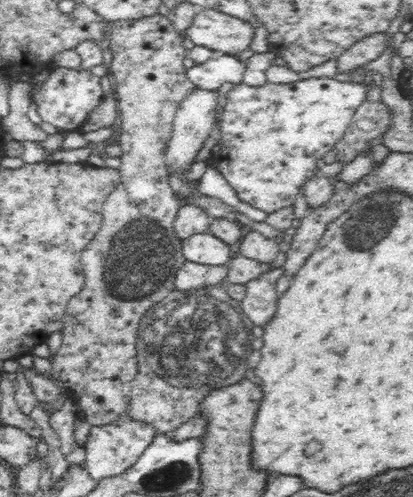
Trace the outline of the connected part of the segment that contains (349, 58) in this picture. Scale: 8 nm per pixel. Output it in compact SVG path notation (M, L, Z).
M376 32L366 36L349 47L337 60L338 73L348 73L354 68L376 60L386 49L384 33Z

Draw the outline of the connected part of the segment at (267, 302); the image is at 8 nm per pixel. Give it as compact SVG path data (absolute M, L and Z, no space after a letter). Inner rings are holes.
M282 268L272 269L244 285L245 292L240 307L256 326L263 327L275 315L279 299L276 281L284 274Z

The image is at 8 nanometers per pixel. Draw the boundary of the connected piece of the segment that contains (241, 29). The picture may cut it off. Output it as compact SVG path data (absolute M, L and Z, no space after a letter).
M197 9L192 24L184 37L196 46L204 46L218 54L235 55L248 50L255 27L246 20L218 12L214 9Z

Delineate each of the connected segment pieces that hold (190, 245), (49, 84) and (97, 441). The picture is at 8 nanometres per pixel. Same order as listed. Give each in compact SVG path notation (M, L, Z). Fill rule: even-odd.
M200 233L181 239L182 252L186 261L212 266L226 265L235 255L235 247L211 233Z
M53 66L48 70L48 78L44 80L44 84L34 86L32 90L32 100L38 105L37 112L42 120L67 132L78 130L81 123L100 104L104 96L101 78L83 67L68 69Z
M127 411L110 425L91 428L90 437L86 440L86 463L84 468L97 481L122 474L136 464L144 450L147 450L148 446L151 445L155 436L156 429L153 428L152 424L132 419Z

